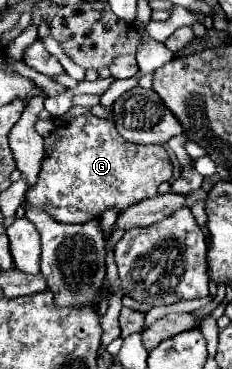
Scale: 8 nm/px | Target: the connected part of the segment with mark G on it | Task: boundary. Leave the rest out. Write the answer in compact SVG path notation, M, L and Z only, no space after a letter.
M81 114L69 120L67 126L59 134L61 134L61 140L45 156L41 164L37 184L31 190L27 190L27 196L25 196L25 204L45 208L45 212L53 216L57 222L63 222L63 224L89 222L89 220L101 218L101 214L113 206L121 212L129 208L131 204L137 204L149 196L155 196L159 184L165 180L171 180L173 166L171 166L165 146L125 142L125 138L121 138L121 134L117 132L111 120L103 120L93 114Z

